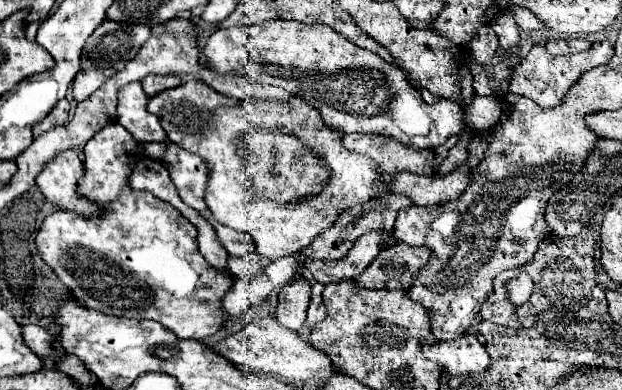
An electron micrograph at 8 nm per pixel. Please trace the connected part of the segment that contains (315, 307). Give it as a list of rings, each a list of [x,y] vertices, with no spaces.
[[[314,282],[312,284],[312,300],[310,300],[310,306],[308,306],[308,326],[320,322],[324,316],[326,316],[326,308],[322,304],[322,284]]]

